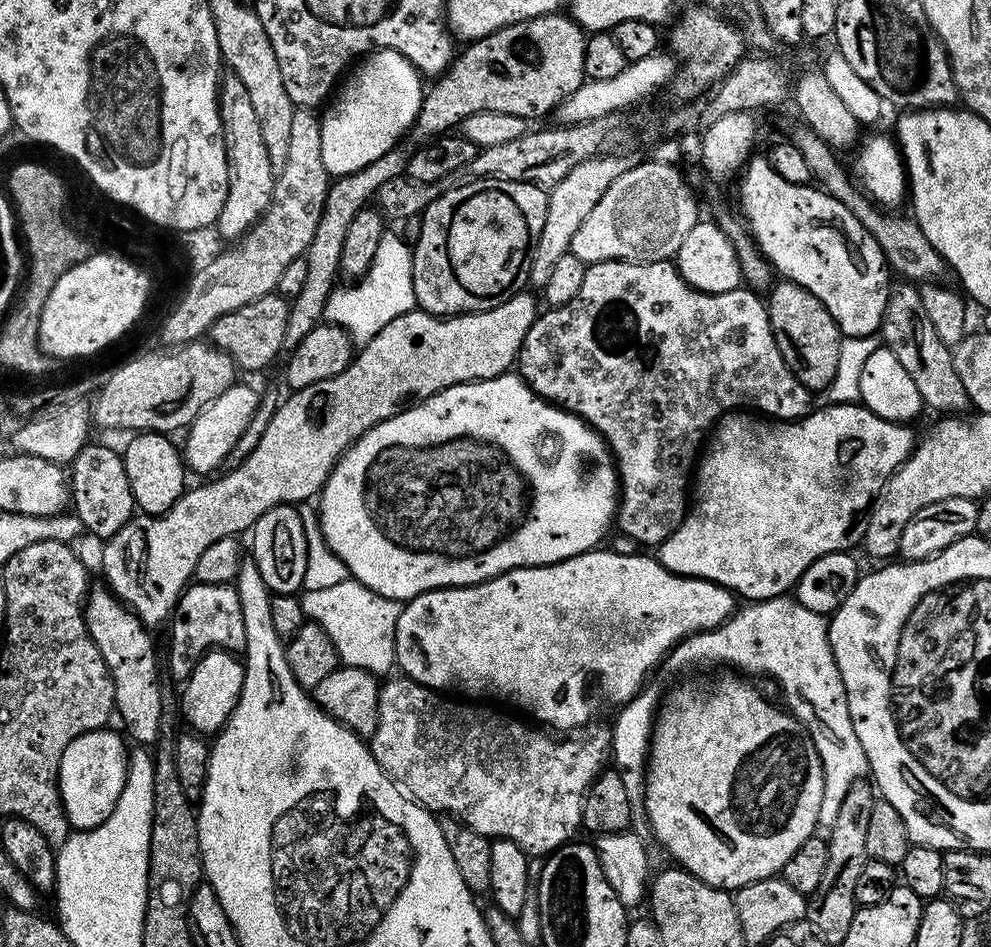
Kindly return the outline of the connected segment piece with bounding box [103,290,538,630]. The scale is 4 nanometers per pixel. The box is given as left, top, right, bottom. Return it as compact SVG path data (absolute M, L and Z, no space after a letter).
M516 292L506 298L506 302L485 312L443 317L413 310L394 318L394 322L386 322L386 326L382 326L382 330L378 330L378 334L361 347L364 349L353 355L342 374L334 374L329 380L293 391L292 397L289 395L271 418L257 446L248 449L246 459L229 467L225 476L210 484L200 484L197 488L189 487L180 501L162 516L133 515L132 521L122 526L122 530L103 545L104 572L108 575L111 591L139 616L145 628L156 630L163 620L165 623L171 617L181 592L193 579L196 563L198 558L202 558L202 550L206 550L206 546L227 536L245 533L258 517L274 506L296 506L301 503L299 500L308 500L311 496L313 499L324 487L324 479L340 455L374 425L455 384L493 380L495 376L505 375L511 369L508 367L517 363L522 342L538 315L536 300L530 292Z

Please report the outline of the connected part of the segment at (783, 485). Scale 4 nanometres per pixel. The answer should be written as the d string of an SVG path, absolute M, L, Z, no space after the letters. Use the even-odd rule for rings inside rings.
M832 402L827 406L829 408L818 409L817 407L809 411L807 416L801 416L799 420L791 422L773 422L763 415L753 414L748 410L733 410L724 413L715 425L699 457L698 467L694 472L694 499L691 501L688 515L678 526L678 530L674 530L670 538L666 538L658 545L658 552L660 552L658 559L661 566L682 576L712 580L715 584L721 584L727 588L737 597L745 596L745 601L755 602L791 593L806 569L827 552L855 549L855 544L857 547L864 539L864 524L860 522L856 524L856 519L860 515L863 517L871 509L884 483L892 477L893 472L900 467L900 463L911 454L914 447L914 435L912 436L911 427L908 424L892 424L888 420L878 418L870 409L859 403L837 404Z

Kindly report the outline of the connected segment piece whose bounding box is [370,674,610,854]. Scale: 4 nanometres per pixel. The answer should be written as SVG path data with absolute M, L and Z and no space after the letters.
M407 674L389 675L388 681L379 685L376 694L376 723L370 737L370 747L378 766L387 776L400 787L401 792L410 800L427 808L433 814L447 814L463 822L466 826L473 828L478 834L489 837L492 840L509 840L512 844L517 844L529 854L541 852L547 854L560 847L561 844L569 843L572 836L582 824L582 812L584 810L584 800L588 796L588 791L592 789L592 783L596 777L605 771L607 762L610 760L610 732L604 728L592 728L581 731L579 734L572 734L569 740L555 740L547 731L539 727L531 728L528 724L523 724L520 720L515 720L512 716L507 716L504 712L499 712L496 708L483 708L480 704L459 704L456 700L439 700L439 695L433 694L419 681L412 679Z

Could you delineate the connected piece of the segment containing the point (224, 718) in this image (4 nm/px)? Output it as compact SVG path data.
M223 650L205 652L192 668L187 680L183 681L182 688L184 693L179 693L178 708L182 713L183 723L185 720L192 727L189 729L201 737L215 737L227 724L244 693L244 664L241 657Z

